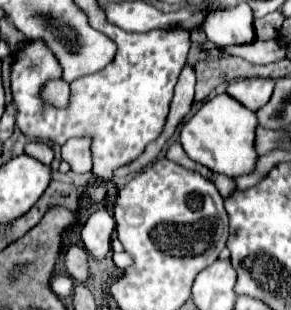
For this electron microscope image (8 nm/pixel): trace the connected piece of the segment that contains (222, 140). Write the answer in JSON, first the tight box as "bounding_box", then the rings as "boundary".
{"bounding_box":[181,94,259,178],"boundary":[[[219,94],[213,100],[207,100],[193,118],[185,122],[181,128],[181,144],[187,156],[211,172],[225,174],[229,178],[237,178],[243,174],[251,174],[257,166],[259,154],[255,152],[255,130],[257,130],[257,114],[245,108],[229,94]]]}

